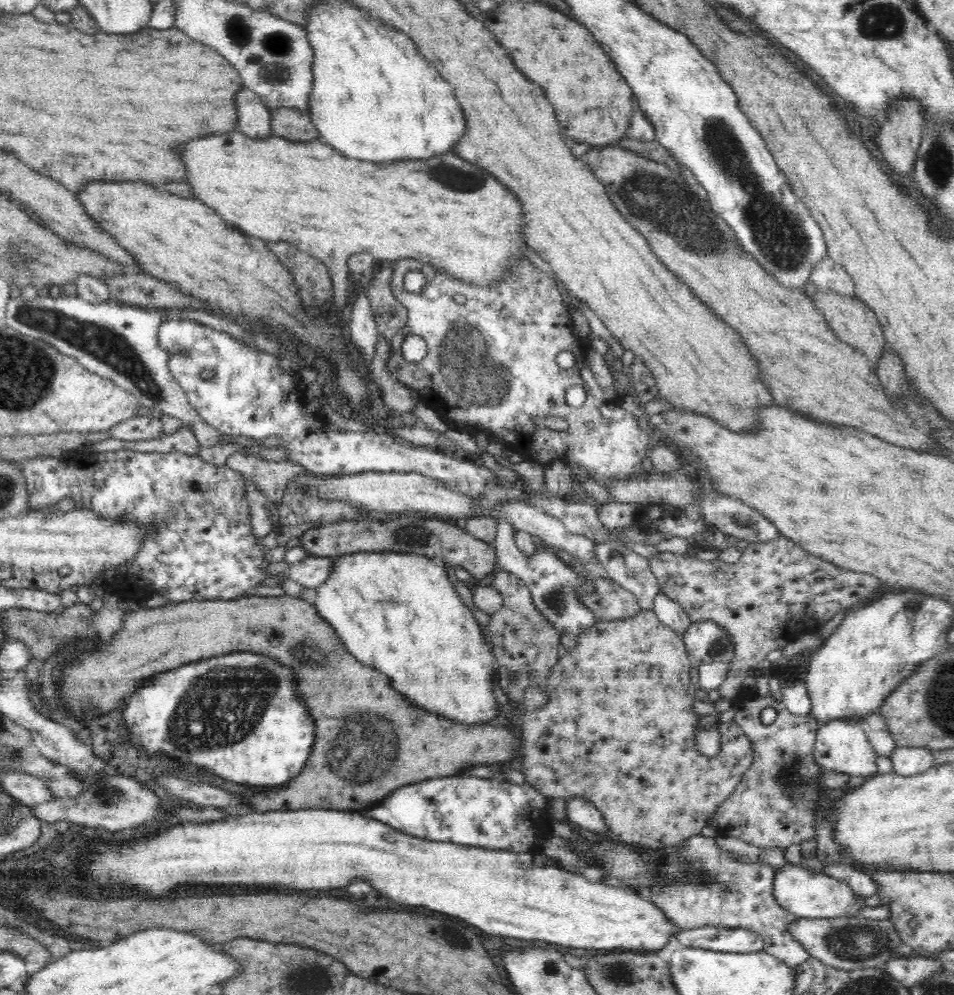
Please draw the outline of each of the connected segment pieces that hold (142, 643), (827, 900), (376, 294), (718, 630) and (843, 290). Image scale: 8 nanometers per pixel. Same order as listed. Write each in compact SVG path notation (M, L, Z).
M284 595L279 597L264 597L264 596L244 596L236 599L222 600L206 600L206 602L182 602L182 604L172 604L172 606L162 606L162 608L147 608L144 605L137 611L130 611L124 616L124 628L120 630L120 634L108 644L109 640L99 640L94 648L92 654L82 653L80 658L66 668L64 672L64 678L62 678L62 694L66 698L66 708L70 708L74 712L74 716L82 716L82 714L102 714L102 712L108 712L112 708L116 708L116 704L128 694L128 692L134 692L136 690L136 684L140 688L142 682L146 682L146 678L154 678L154 674L158 672L166 672L168 668L174 670L182 664L188 664L188 662L198 662L202 658L212 658L212 656L220 656L220 654L228 654L228 652L258 652L258 654L264 654L268 658L274 656L275 660L280 660L282 664L290 666L294 676L298 676L298 692L302 695L306 708L310 711L310 717L314 719L314 746L310 752L308 760L302 769L302 772L290 779L284 786L284 790L276 792L276 794L241 794L248 811L254 812L270 812L270 810L300 810L300 809L316 809L324 808L326 810L342 810L342 811L360 811L364 810L369 806L366 806L366 802L370 804L376 804L382 802L382 798L387 797L392 790L400 788L400 786L406 786L406 784L412 784L412 782L422 782L422 780L428 780L433 778L447 777L464 774L473 767L482 765L492 765L495 763L503 763L506 760L510 760L514 757L519 756L519 750L521 747L521 738L517 726L513 727L504 723L491 723L482 724L474 723L473 725L466 725L466 723L458 723L458 721L450 722L446 718L438 718L430 712L426 712L424 708L418 708L414 706L414 703L410 703L400 691L397 691L392 687L391 683L386 679L386 675L375 668L370 666L364 666L361 664L355 656L352 656L343 645L343 642L339 639L339 636L334 632L331 624L324 621L323 618L317 613L316 607L310 602L304 601L298 597L292 595Z
M786 863L776 871L773 883L773 895L782 908L788 909L798 918L840 918L858 915L865 907L864 898L854 894L845 882L824 873L814 873L801 864Z
M389 263L379 265L366 292L378 325L378 332L388 341L392 340L392 336L408 323L406 308L389 287L392 274L394 269Z
M711 620L692 623L683 632L686 652L692 661L730 662L734 659L734 645L727 632Z
M828 255L814 264L810 278L817 290L829 290L842 296L855 296L852 277L841 264L834 262Z

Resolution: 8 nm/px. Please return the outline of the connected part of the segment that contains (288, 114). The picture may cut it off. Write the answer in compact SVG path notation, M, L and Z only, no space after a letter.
M294 108L270 109L271 131L274 136L292 142L308 142L319 138L318 129L311 121L309 112Z

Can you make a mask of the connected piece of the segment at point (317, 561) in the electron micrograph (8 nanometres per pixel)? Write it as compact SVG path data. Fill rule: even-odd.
M309 556L289 565L286 573L290 580L301 584L304 589L318 589L329 578L334 560L336 558Z

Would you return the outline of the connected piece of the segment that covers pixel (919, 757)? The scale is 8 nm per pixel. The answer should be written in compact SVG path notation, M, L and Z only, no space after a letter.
M896 747L889 756L893 771L900 775L917 775L936 767L933 751L922 747Z

